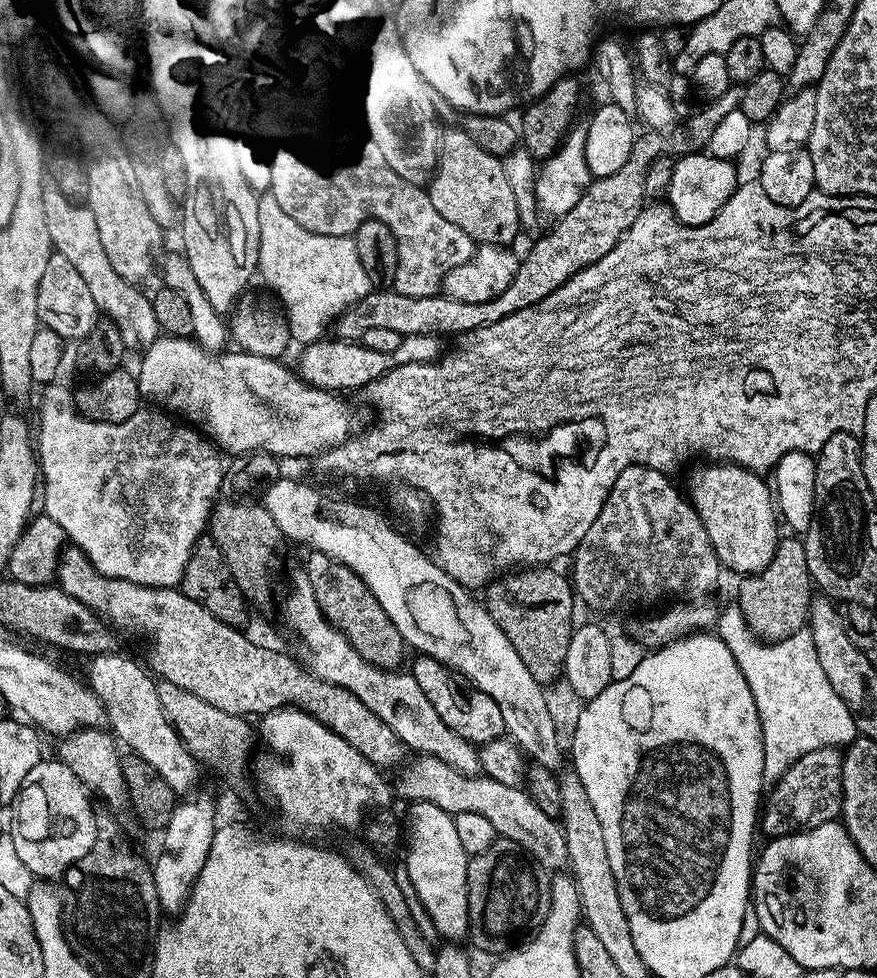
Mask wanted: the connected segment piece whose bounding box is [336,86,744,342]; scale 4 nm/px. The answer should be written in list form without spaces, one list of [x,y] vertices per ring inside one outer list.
[[[733,86],[726,90],[726,94],[722,94],[722,98],[709,101],[704,106],[708,108],[694,113],[688,128],[678,132],[648,130],[645,136],[644,133],[637,135],[630,158],[626,158],[626,166],[589,183],[578,203],[555,221],[556,229],[546,233],[529,250],[528,257],[523,257],[520,273],[512,278],[510,286],[501,296],[486,302],[464,302],[456,300],[451,294],[424,298],[406,297],[395,290],[372,290],[359,304],[353,305],[337,319],[337,337],[343,341],[358,342],[363,339],[365,332],[378,328],[392,330],[403,337],[442,334],[459,337],[479,328],[489,328],[494,323],[502,322],[502,318],[532,308],[542,302],[542,298],[554,294],[554,290],[558,290],[574,274],[597,264],[602,257],[610,254],[610,250],[614,250],[616,243],[628,233],[630,226],[634,226],[638,214],[646,207],[646,176],[654,161],[660,156],[679,158],[690,152],[701,151],[711,141],[718,122],[722,122],[726,114],[734,114],[743,102],[744,88]]]

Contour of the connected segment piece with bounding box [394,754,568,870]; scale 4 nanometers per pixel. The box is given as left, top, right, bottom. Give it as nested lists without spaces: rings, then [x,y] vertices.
[[[423,754],[409,759],[399,769],[398,775],[400,777],[394,780],[397,797],[405,796],[408,802],[430,802],[453,816],[458,813],[481,814],[489,819],[497,835],[519,845],[523,851],[529,851],[544,867],[560,870],[560,867],[567,865],[568,846],[563,827],[540,810],[525,789],[505,786],[484,774],[464,775],[452,766],[446,766],[446,762]]]

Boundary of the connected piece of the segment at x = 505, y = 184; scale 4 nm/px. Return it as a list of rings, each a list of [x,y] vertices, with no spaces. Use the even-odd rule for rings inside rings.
[[[452,128],[444,136],[440,170],[431,177],[426,188],[434,210],[438,210],[446,222],[454,222],[454,226],[477,245],[508,246],[520,232],[520,204],[504,163],[501,157],[482,150],[463,128]]]

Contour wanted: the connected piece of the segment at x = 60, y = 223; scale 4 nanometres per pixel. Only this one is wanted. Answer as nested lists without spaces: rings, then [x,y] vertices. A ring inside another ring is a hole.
[[[64,202],[56,208],[56,213],[46,215],[46,230],[50,230],[50,242],[53,249],[82,274],[82,282],[90,289],[97,309],[109,316],[111,323],[120,332],[125,345],[129,349],[139,344],[149,346],[161,335],[158,320],[155,317],[151,299],[142,296],[140,290],[127,284],[106,258],[106,250],[102,250],[102,238],[98,238],[98,226],[94,222],[94,214],[87,206],[78,208],[74,202]]]

